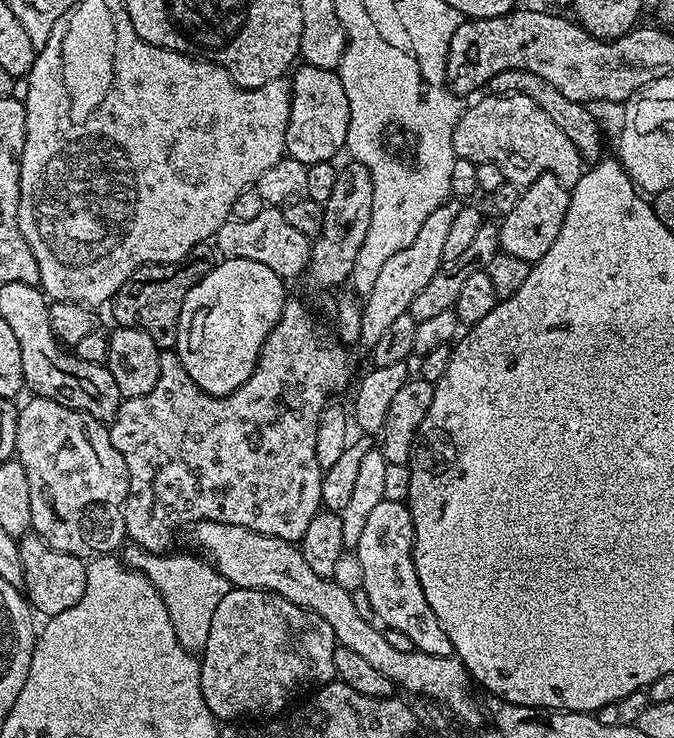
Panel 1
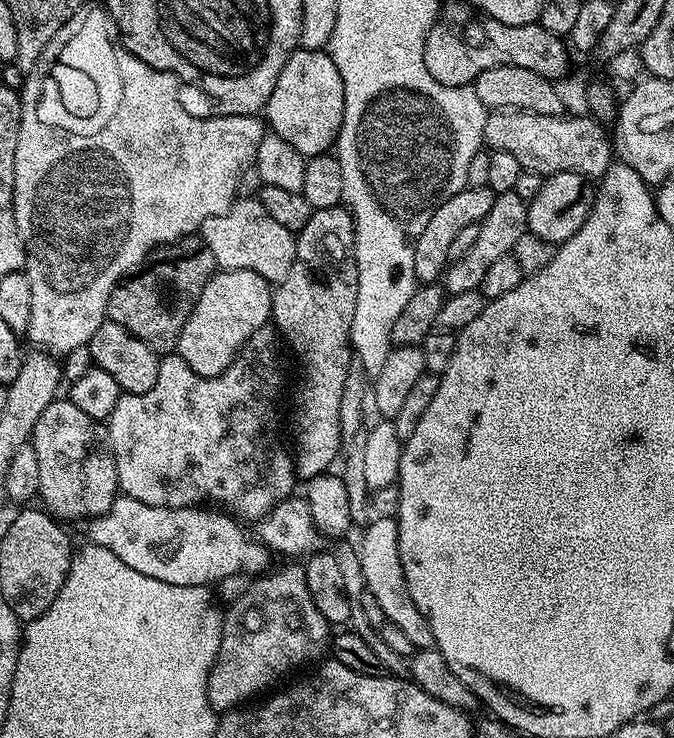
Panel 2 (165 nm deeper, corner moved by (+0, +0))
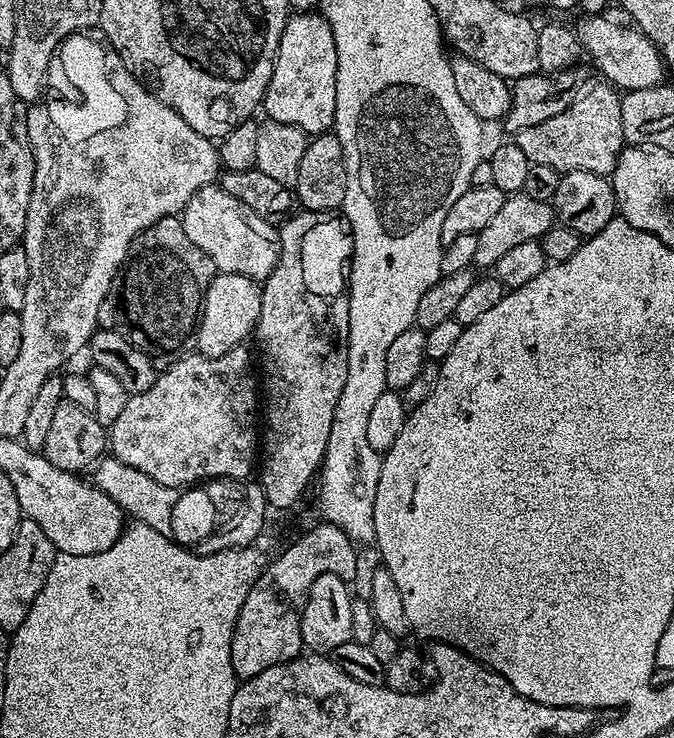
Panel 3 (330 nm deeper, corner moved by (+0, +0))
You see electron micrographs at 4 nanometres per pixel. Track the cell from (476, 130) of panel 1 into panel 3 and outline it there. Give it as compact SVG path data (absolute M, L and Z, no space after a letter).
M600 82L597 88L590 88L581 91L578 98L572 101L572 105L562 110L562 114L554 114L554 118L546 118L546 122L538 126L526 126L526 130L515 133L514 142L518 150L526 154L531 164L550 166L561 174L574 170L590 170L590 174L611 177L612 171L616 169L618 158L626 147L622 130L622 106L620 105L622 96L615 87L604 82Z

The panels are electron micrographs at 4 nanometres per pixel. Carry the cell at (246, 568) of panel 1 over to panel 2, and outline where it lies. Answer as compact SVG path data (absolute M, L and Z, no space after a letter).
M120 494L106 514L93 516L87 521L87 539L118 554L118 558L122 558L126 566L138 570L138 574L158 578L158 582L170 582L170 586L203 588L230 578L230 574L263 574L269 571L268 548L251 535L248 537L231 515L223 514L228 515L204 506L146 506Z

